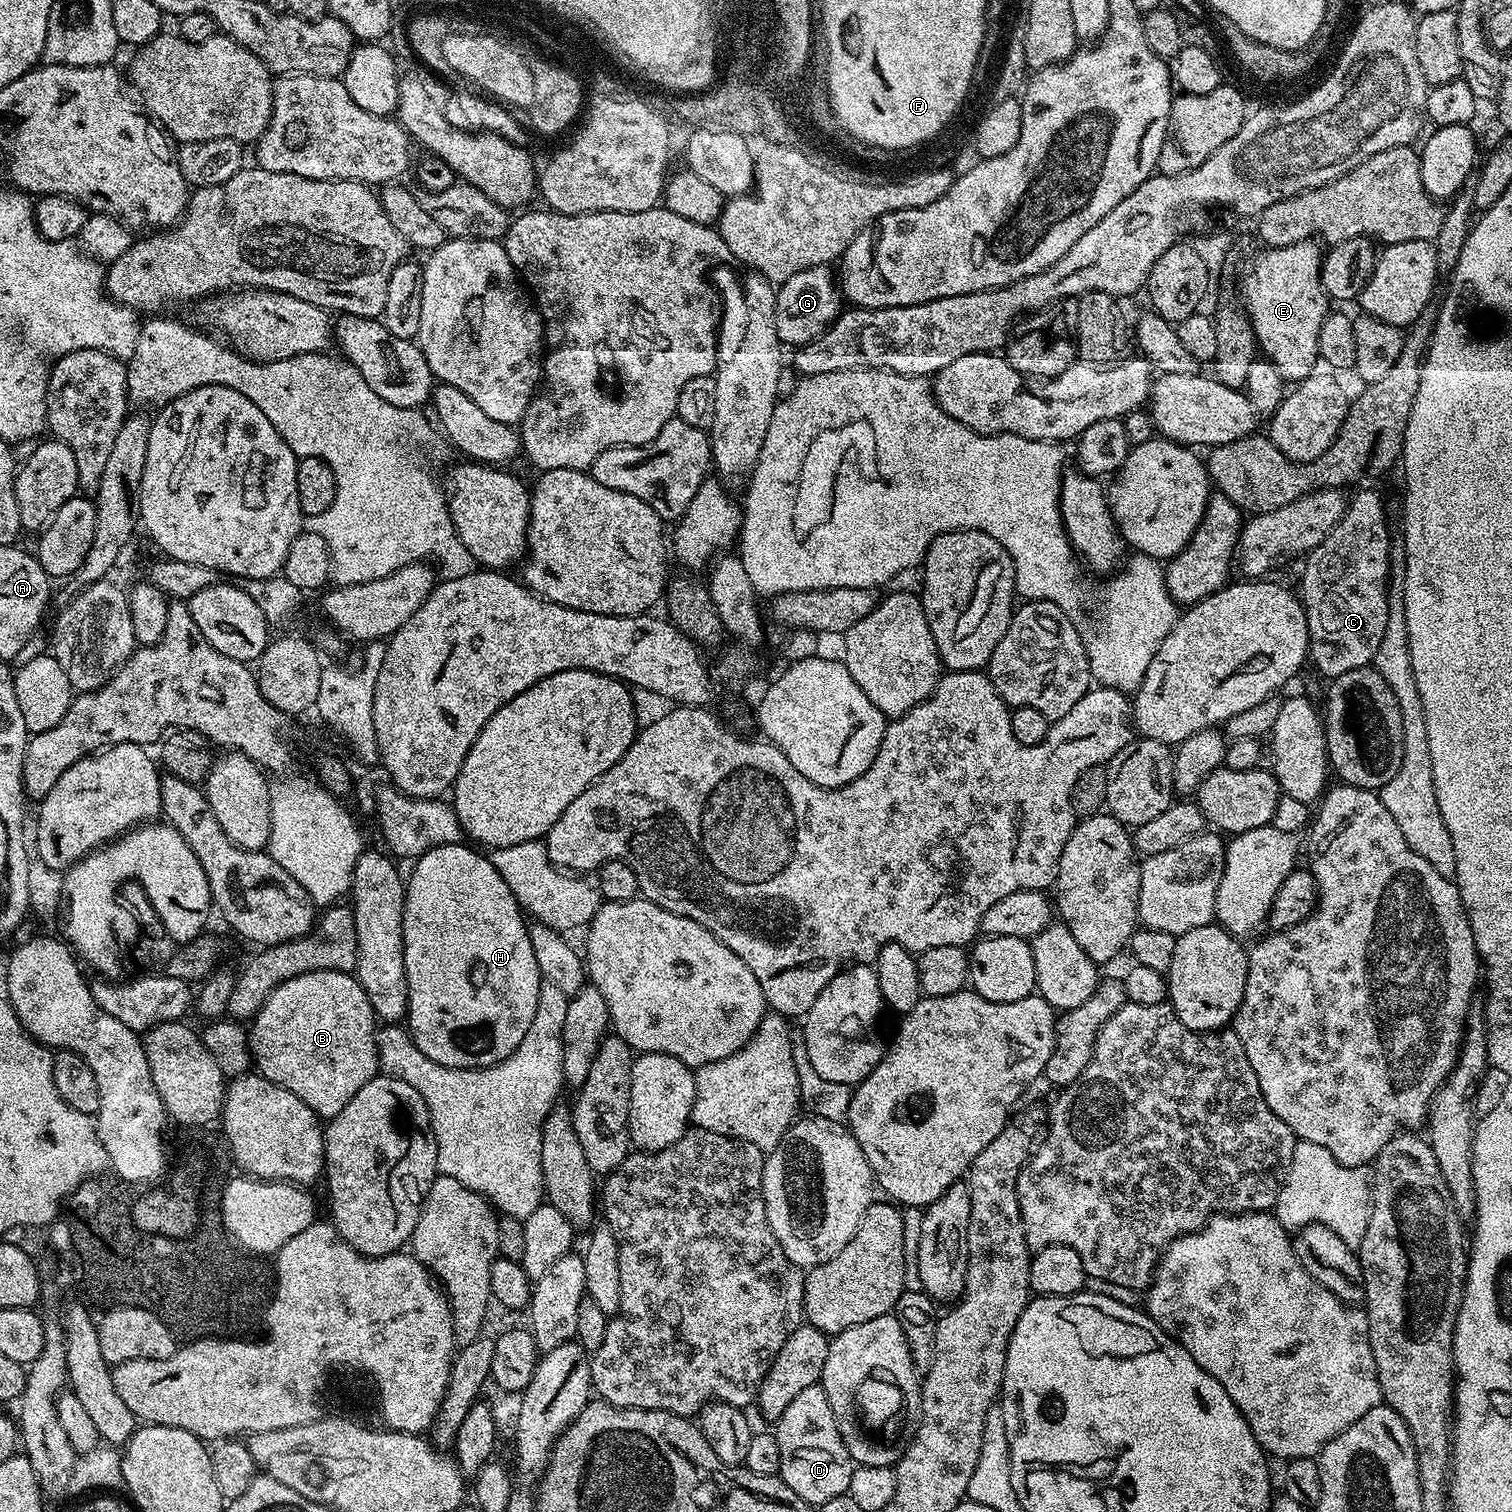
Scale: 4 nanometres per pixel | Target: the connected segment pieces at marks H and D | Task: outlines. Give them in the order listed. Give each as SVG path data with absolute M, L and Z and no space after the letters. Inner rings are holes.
M467 843L447 844L438 846L426 854L417 856L411 865L412 873L407 873L406 887L404 889L404 913L402 914L402 938L404 939L404 965L406 966L406 982L408 983L408 1015L406 1028L412 1035L412 1040L417 1044L422 1054L434 1062L447 1068L489 1068L502 1062L514 1050L518 1050L518 1042L522 1041L530 1022L534 1022L534 1009L538 1006L538 994L542 977L538 958L534 958L534 946L530 946L528 933L529 921L526 919L522 906L514 898L510 886L498 874L491 859L483 851Z
M811 1384L797 1394L794 1402L790 1402L780 1419L775 1421L774 1431L780 1451L779 1477L794 1494L798 1494L798 1498L819 1506L847 1493L853 1465L844 1464L844 1460L849 1459L844 1435L840 1433L840 1424L834 1410L830 1410L830 1402L820 1384Z

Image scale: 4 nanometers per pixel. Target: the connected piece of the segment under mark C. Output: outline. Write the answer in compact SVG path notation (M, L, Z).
M1360 492L1355 497L1349 499L1348 509L1342 514L1342 518L1338 522L1338 526L1334 526L1334 530L1330 530L1330 534L1326 534L1317 548L1313 548L1307 553L1304 564L1304 573L1300 576L1300 588L1298 587L1298 595L1304 606L1304 613L1308 619L1308 642L1310 645L1310 664L1313 664L1322 675L1327 678L1335 678L1342 674L1350 674L1350 670L1358 670L1359 668L1367 668L1376 659L1376 651L1382 642L1382 634L1386 634L1386 622L1388 621L1388 588L1390 585L1390 555L1388 551L1392 548L1392 540L1388 537L1388 518L1384 514L1384 500L1376 492Z

